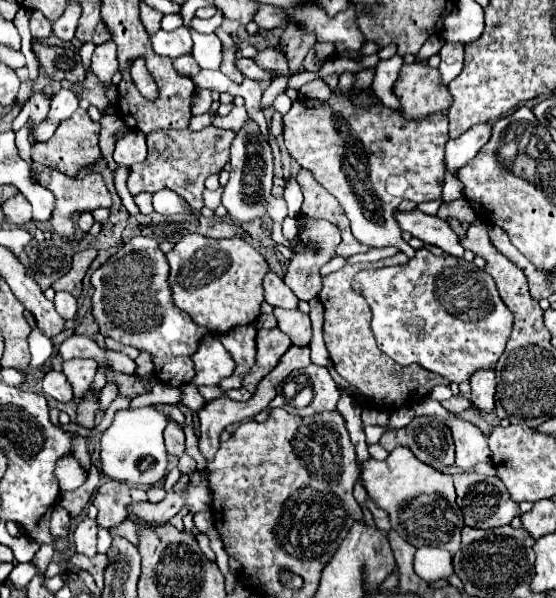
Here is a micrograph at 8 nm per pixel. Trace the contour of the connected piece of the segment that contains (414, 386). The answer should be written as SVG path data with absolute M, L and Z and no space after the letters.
M350 264L344 266L338 272L332 272L322 278L322 292L320 292L320 302L324 306L324 342L326 350L330 354L330 360L336 368L336 372L348 382L348 394L358 394L360 404L368 404L374 410L398 410L398 408L408 408L414 406L414 400L426 398L434 386L450 386L444 376L436 376L434 372L428 372L424 368L416 366L400 366L392 358L384 356L380 348L376 346L374 332L370 328L372 312L366 300L352 290L352 278L358 270L364 270L366 266L362 264Z

